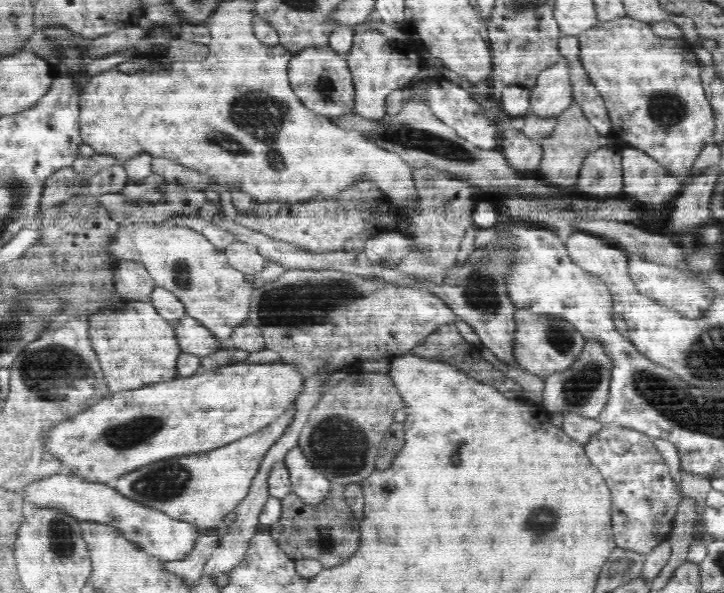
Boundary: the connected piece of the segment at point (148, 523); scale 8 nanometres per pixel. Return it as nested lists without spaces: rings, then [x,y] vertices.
[[[76,474],[54,475],[29,484],[23,490],[25,501],[36,504],[38,509],[64,511],[77,521],[108,524],[122,532],[127,541],[135,544],[152,559],[161,561],[180,560],[196,544],[203,533],[188,522],[173,519],[157,508],[136,502],[107,483],[92,482]]]

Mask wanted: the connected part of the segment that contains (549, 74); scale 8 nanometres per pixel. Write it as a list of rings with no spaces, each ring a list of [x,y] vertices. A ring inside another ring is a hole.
[[[562,56],[540,73],[539,82],[531,90],[529,110],[540,116],[555,116],[574,102],[570,59]]]

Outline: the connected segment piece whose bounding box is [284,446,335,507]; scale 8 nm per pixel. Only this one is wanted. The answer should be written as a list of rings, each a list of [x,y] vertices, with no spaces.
[[[300,447],[290,449],[285,456],[293,493],[310,507],[319,506],[335,487],[325,473],[314,468]]]

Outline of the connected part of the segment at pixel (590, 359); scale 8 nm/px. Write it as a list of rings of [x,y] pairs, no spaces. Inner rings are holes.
[[[586,343],[583,354],[567,371],[556,372],[545,378],[541,403],[551,414],[572,412],[584,418],[595,418],[608,398],[610,370],[612,363],[602,347],[598,343]]]

